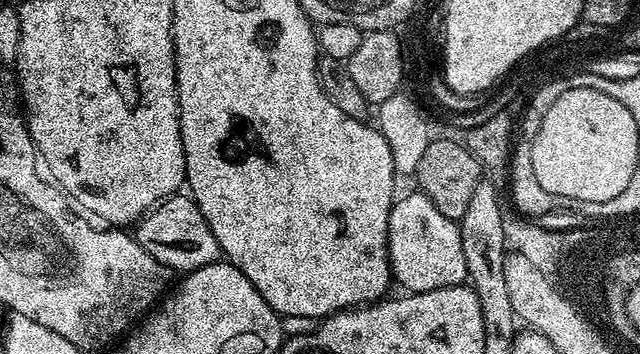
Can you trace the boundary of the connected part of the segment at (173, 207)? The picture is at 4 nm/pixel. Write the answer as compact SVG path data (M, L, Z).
M190 195L170 196L169 199L162 200L160 204L142 214L144 216L140 218L139 225L133 228L135 240L172 273L186 274L201 266L216 263L220 259L217 238L213 238L213 230L209 230L209 222L205 222L201 210Z

